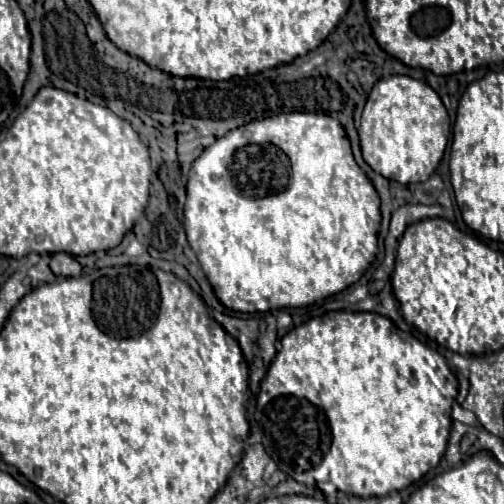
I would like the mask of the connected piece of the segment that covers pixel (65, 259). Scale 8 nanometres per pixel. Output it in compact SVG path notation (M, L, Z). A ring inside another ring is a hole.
M53 254L51 256L51 262L49 262L49 268L51 272L57 276L57 278L67 278L67 276L81 276L81 264L69 256L69 254Z

